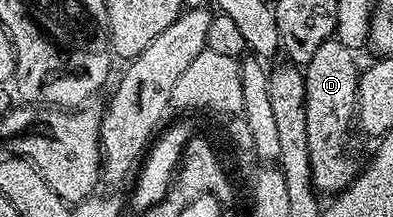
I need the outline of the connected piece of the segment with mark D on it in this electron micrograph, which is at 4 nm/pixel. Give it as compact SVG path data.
M335 36L328 38L314 52L314 60L303 67L306 84L306 141L310 143L310 172L312 183L321 195L335 196L356 178L358 162L344 155L348 126L353 125L358 88L357 55Z

